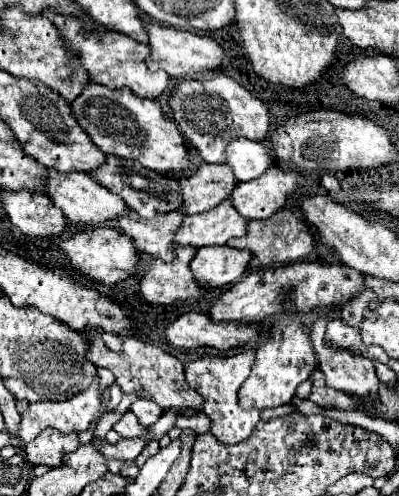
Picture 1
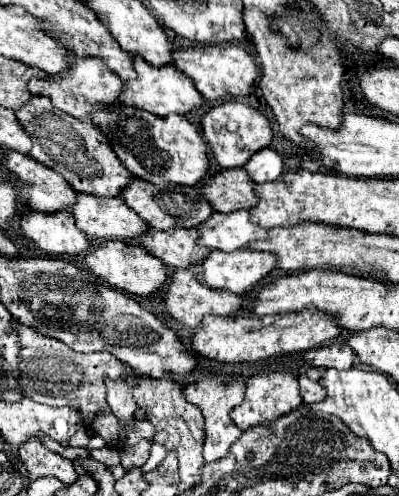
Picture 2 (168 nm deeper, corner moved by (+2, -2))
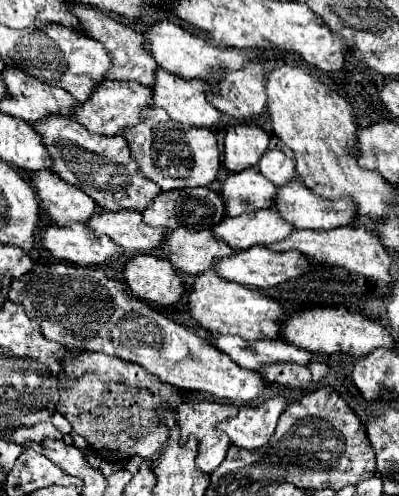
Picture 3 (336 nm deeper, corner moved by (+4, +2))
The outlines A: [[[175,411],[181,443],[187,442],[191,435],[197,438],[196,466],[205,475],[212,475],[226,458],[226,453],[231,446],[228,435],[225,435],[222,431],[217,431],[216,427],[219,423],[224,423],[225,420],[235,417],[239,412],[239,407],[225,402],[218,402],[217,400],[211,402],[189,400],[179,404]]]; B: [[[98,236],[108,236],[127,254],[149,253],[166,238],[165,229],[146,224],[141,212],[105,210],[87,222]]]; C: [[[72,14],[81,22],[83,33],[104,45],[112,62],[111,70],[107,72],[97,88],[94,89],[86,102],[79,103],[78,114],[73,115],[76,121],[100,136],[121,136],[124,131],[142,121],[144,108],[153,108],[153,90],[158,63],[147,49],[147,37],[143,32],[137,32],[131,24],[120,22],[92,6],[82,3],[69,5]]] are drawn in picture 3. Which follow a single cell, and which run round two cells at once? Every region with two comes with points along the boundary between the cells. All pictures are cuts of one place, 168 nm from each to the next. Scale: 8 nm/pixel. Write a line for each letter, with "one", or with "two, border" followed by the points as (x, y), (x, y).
A: one
B: one
C: two, border (105, 79), (131, 80), (150, 87)

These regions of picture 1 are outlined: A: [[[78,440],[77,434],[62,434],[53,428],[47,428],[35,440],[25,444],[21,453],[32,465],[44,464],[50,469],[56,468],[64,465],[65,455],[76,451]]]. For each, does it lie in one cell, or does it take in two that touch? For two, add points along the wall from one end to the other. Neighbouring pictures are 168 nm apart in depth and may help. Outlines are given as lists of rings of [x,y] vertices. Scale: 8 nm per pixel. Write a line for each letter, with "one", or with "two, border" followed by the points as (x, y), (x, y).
A: one

